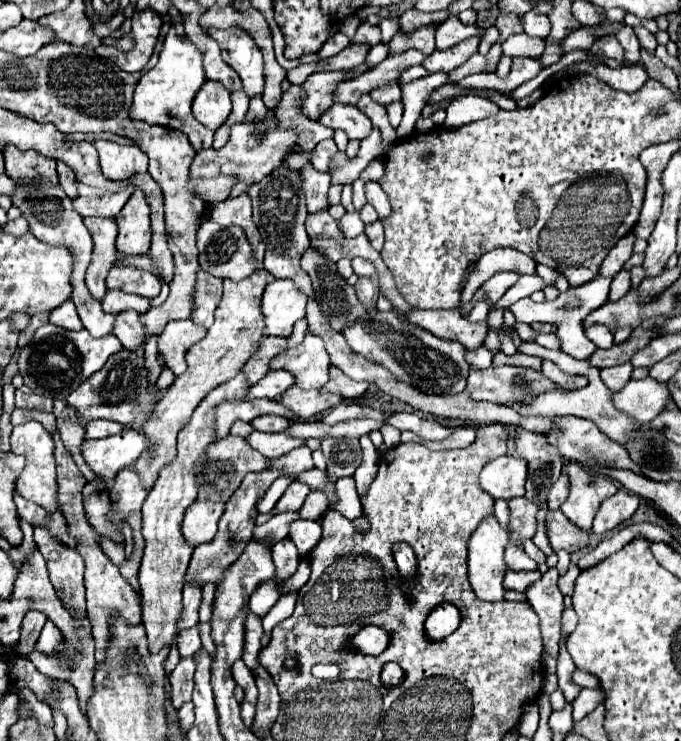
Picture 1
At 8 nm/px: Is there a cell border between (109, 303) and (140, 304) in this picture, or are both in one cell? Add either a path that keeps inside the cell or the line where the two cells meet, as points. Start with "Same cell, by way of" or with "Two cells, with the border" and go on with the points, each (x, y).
Same cell, by way of (124, 300)

